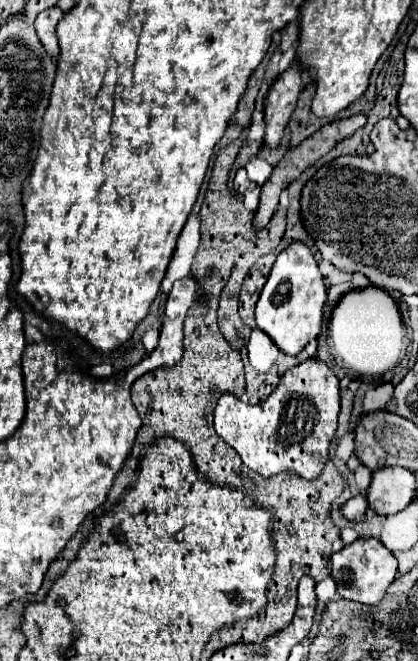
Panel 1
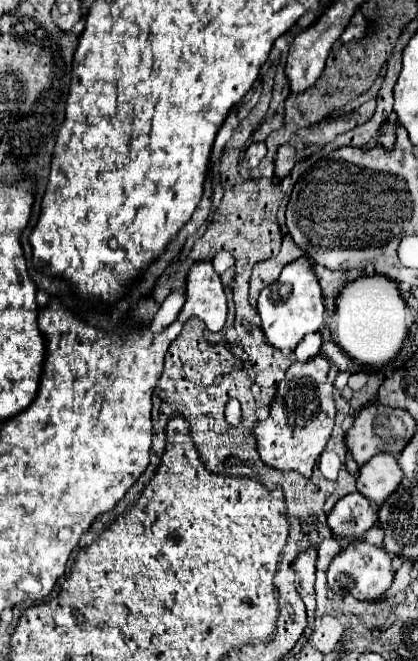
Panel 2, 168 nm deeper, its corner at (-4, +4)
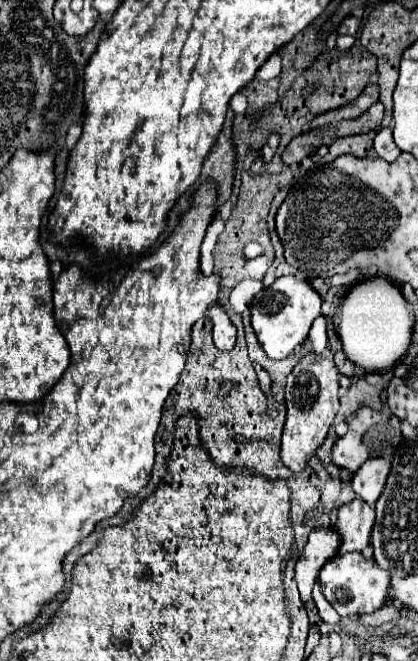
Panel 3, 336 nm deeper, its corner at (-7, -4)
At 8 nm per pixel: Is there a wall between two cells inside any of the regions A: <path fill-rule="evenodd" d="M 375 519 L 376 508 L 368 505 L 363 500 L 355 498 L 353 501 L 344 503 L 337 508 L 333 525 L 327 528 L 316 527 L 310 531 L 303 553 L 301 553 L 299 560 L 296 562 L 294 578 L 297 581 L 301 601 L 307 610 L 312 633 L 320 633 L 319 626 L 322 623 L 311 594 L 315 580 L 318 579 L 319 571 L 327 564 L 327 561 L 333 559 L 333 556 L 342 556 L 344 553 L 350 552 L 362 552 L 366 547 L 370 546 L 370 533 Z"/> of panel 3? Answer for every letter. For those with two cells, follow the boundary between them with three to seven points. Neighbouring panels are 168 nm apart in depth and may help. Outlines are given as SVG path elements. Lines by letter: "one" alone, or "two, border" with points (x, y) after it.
A: two, border (333, 525), (339, 537), (339, 546), (335, 552), (336, 554)

